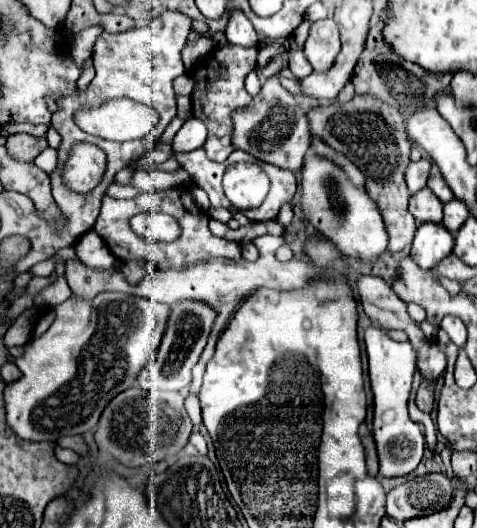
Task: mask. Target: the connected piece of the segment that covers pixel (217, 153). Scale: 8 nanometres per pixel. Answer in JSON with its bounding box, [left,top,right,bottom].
[192,44,258,162]

